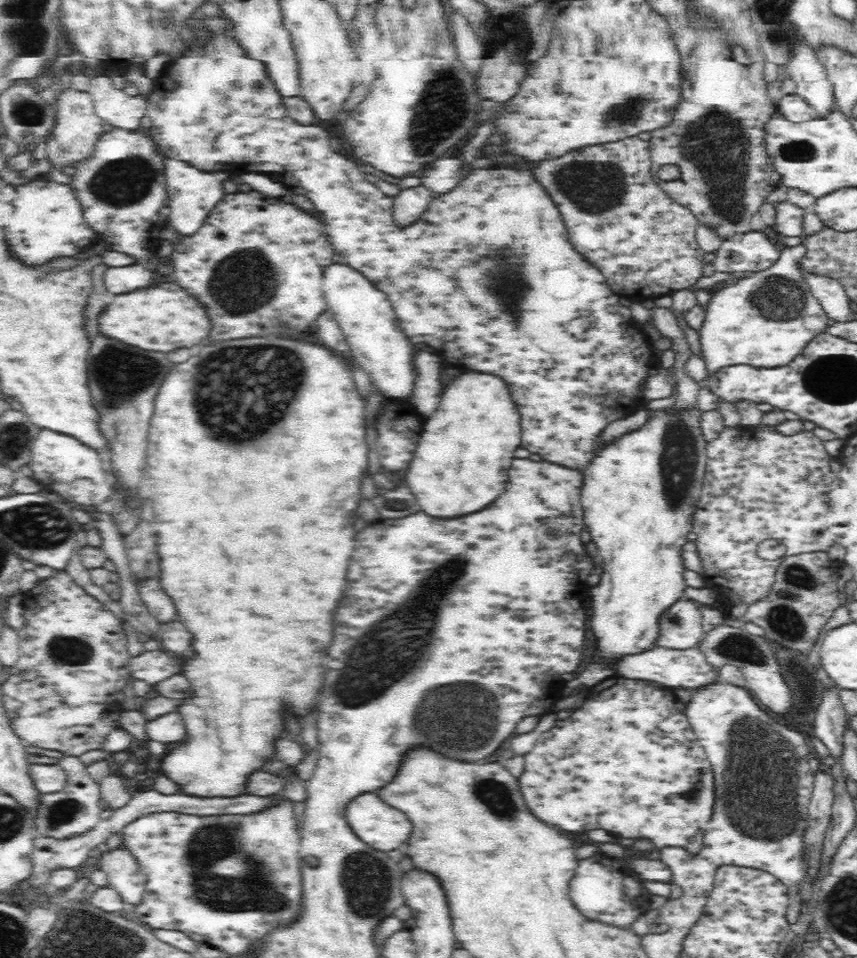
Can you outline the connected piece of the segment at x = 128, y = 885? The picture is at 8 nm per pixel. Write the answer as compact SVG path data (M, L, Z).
M121 845L106 853L100 859L100 868L108 879L108 887L122 898L124 904L138 906L142 902L144 894L144 878L140 876L140 868L137 866L136 859L131 854L125 852Z

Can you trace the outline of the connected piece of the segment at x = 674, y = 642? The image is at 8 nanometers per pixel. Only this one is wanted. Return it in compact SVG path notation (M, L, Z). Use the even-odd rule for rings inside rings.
M686 598L672 604L660 618L660 636L655 644L687 649L702 640L700 604Z

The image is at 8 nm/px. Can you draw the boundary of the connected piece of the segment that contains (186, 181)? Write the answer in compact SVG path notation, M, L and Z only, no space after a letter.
M165 158L164 166L168 198L170 198L167 209L167 225L177 232L179 239L192 236L198 232L212 209L222 200L222 196L224 196L222 184L216 182L214 174L200 172L184 162Z

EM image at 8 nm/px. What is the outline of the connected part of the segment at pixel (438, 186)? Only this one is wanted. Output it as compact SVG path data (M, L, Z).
M440 157L434 160L432 164L427 165L424 172L418 173L421 185L437 195L452 192L464 177L460 168L462 164L463 161L460 158Z

